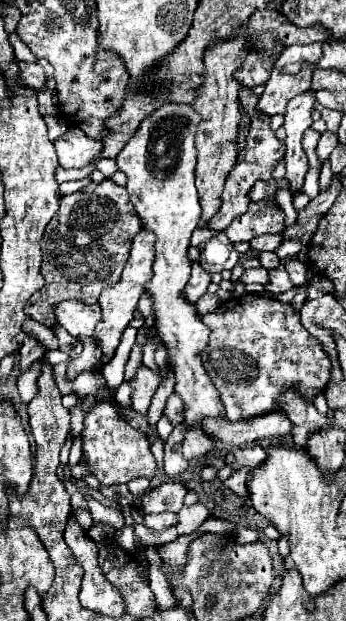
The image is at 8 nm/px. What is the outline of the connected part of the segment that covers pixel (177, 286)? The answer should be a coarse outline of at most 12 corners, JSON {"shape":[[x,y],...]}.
{"shape":[[164,104],[116,158],[156,234],[152,294],[184,402],[186,460],[224,406],[200,360],[210,328],[182,298],[200,220],[190,104]]}

